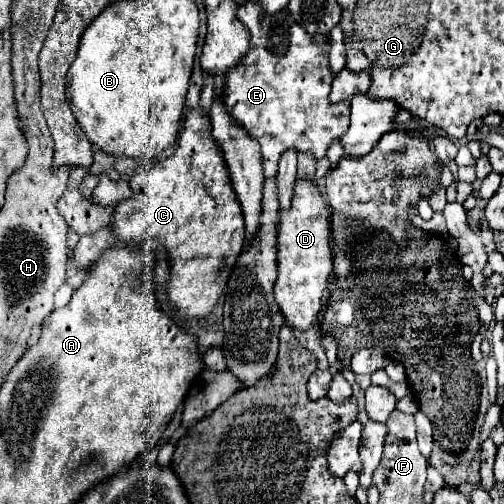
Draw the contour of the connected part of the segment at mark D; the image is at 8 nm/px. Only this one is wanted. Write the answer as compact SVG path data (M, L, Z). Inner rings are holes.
M297 180L293 190L291 208L281 212L277 226L277 282L275 300L291 328L309 330L317 322L317 314L323 308L325 288L333 270L331 254L331 228L329 206L325 204L319 188L309 180Z

